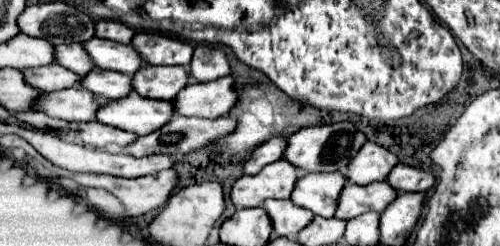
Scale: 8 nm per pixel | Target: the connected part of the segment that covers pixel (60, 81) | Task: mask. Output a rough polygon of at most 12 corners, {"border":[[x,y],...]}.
{"border":[[62,65],[24,69],[24,79],[44,93],[80,85]]}

